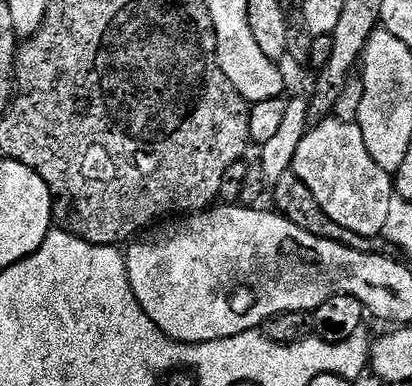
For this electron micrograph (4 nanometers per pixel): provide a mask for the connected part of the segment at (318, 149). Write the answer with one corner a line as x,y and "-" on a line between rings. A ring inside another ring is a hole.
335,118
313,123
302,142
298,142
291,171
310,186
310,194
318,198
318,206
322,206
338,226
346,226
346,230
369,238
383,233
390,214
394,180
389,172
378,166
378,162
374,162
374,158
370,158
366,142
362,142
359,124
347,124

